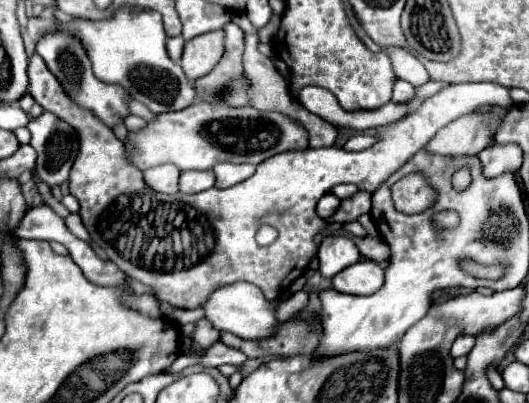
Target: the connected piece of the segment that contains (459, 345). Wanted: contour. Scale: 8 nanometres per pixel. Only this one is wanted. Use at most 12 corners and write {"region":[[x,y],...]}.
{"region":[[459,335],[451,347],[451,357],[467,355],[475,337]]}

